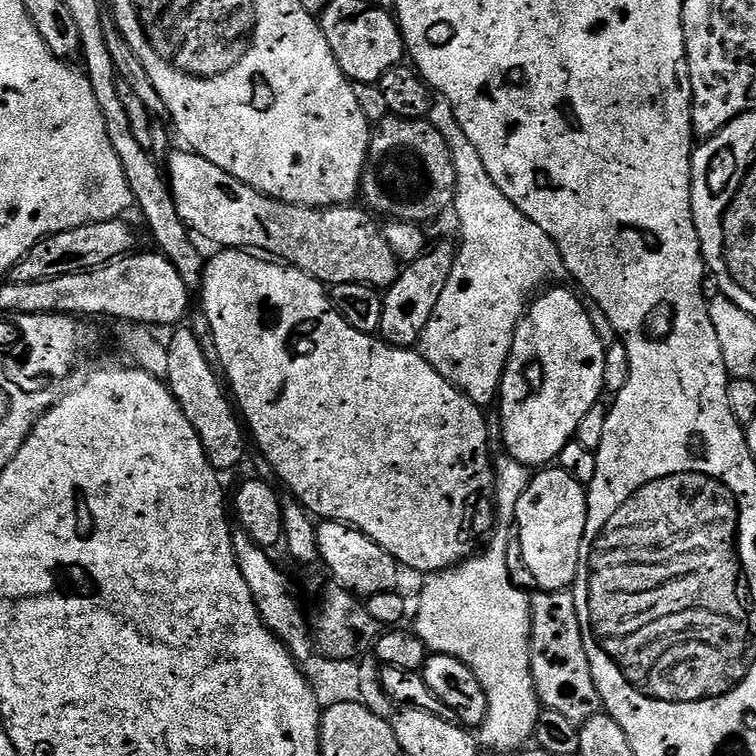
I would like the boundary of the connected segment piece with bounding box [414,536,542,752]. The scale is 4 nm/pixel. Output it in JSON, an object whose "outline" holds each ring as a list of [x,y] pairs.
{"outline":[[[500,536],[492,548],[486,548],[461,560],[453,568],[433,572],[425,579],[428,581],[420,588],[420,601],[414,604],[414,631],[429,653],[450,654],[466,662],[466,666],[478,674],[488,703],[486,718],[478,729],[479,747],[492,752],[516,752],[532,740],[538,714],[542,711],[532,677],[532,602],[527,591],[524,593],[512,585],[512,576],[508,573],[507,538]]]}

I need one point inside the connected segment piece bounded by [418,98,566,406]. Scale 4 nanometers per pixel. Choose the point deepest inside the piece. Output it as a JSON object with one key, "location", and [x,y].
{"location":[503,262]}

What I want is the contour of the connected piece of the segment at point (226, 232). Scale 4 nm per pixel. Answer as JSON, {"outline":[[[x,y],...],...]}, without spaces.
{"outline":[[[184,151],[168,156],[168,186],[182,222],[201,241],[220,244],[216,246],[221,249],[238,248],[267,254],[293,268],[301,268],[325,286],[360,283],[387,290],[400,276],[402,261],[384,237],[384,228],[372,221],[371,211],[352,204],[307,208],[271,200],[197,152]]]}

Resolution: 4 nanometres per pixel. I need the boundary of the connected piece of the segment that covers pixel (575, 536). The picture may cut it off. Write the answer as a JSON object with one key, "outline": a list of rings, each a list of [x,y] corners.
{"outline":[[[558,466],[545,467],[529,479],[526,490],[518,498],[514,527],[520,531],[520,556],[524,559],[524,568],[532,575],[539,591],[563,592],[575,584],[587,517],[585,485],[574,482],[574,478]]]}

